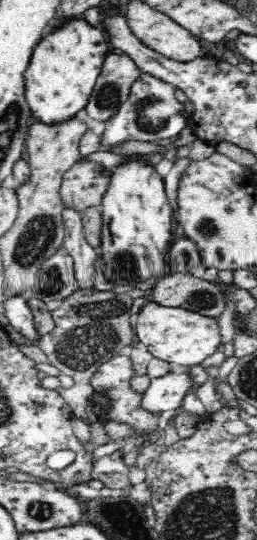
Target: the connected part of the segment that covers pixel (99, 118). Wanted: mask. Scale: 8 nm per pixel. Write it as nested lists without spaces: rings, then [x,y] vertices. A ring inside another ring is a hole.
[[[127,53],[105,55],[92,96],[87,102],[86,112],[100,125],[115,109],[129,98],[133,82],[141,78],[142,70]]]

